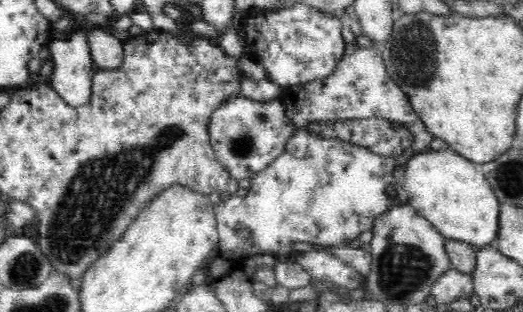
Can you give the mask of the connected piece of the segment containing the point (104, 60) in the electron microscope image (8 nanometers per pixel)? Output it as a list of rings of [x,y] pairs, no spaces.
[[[102,27],[88,33],[91,56],[97,69],[115,70],[120,67],[125,54],[123,42],[108,34]]]

